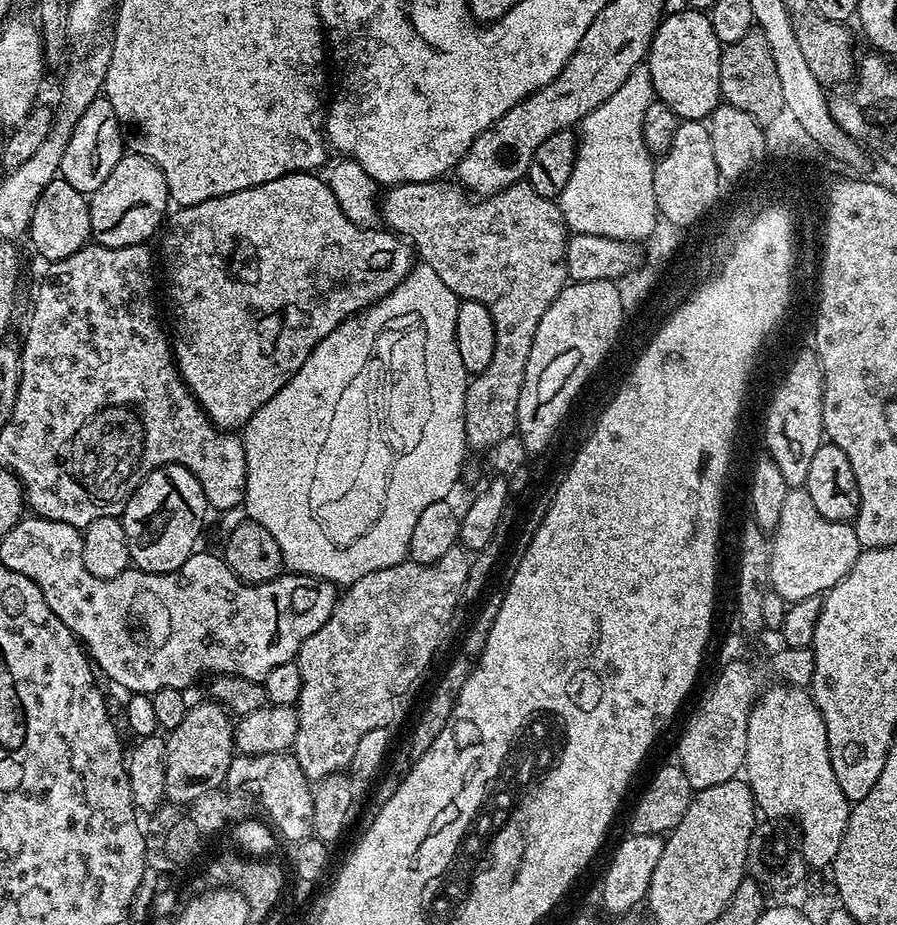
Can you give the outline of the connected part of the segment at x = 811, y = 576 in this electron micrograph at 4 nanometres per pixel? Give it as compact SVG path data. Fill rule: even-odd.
M803 487L793 488L786 494L786 502L782 502L778 526L770 536L768 579L771 591L789 602L827 593L847 576L861 551L856 529L851 523L822 518L810 494Z

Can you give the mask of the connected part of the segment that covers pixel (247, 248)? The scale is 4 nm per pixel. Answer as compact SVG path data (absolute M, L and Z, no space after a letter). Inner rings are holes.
M291 172L282 178L274 178L270 182L262 182L258 186L250 186L246 190L238 190L234 194L226 194L218 198L210 198L206 202L198 202L197 204L189 204L180 206L175 209L167 217L166 227L163 229L164 236L164 256L168 259L168 280L172 285L169 286L168 292L172 295L172 328L170 324L170 343L172 345L172 355L176 362L176 368L180 372L180 376L184 379L184 384L192 391L192 397L199 402L204 413L212 419L213 424L218 428L225 430L236 430L248 423L248 419L257 412L266 402L270 402L270 398L274 398L274 394L278 394L278 390L282 390L282 386L286 386L286 382L290 382L290 378L294 378L294 374L298 374L298 370L302 370L302 362L306 362L306 358L310 358L310 354L314 350L314 346L318 346L318 342L322 342L322 338L326 338L326 334L330 334L337 328L343 320L349 320L358 312L363 312L370 304L376 304L386 294L390 294L398 287L412 271L414 267L414 252L411 247L396 232L385 230L386 232L375 232L375 227L364 227L355 224L350 218L346 218L346 214L338 206L338 198L334 198L332 188L328 185L327 179L321 178L319 175L310 172Z

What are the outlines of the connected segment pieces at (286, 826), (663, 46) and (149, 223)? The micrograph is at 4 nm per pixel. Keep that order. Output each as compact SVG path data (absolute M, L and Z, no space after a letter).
M291 751L258 753L256 756L233 755L227 783L241 784L250 795L257 796L271 827L281 837L284 835L288 842L314 836L314 788Z
M683 10L665 15L656 26L652 45L648 48L646 67L652 79L652 91L681 121L707 121L712 111L722 103L720 95L720 54L722 45L710 26L707 11Z
M125 154L110 170L106 182L91 193L90 210L91 239L102 246L121 248L151 241L151 236L161 231L170 212L170 197L166 178L154 161L139 154Z

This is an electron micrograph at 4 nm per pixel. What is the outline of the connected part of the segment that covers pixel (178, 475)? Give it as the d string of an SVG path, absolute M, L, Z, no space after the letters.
M163 464L161 468L145 475L144 481L134 490L134 494L126 502L122 513L122 523L126 530L126 542L128 543L128 559L141 572L173 572L181 568L193 552L197 551L200 540L200 531L204 528L204 512L206 513L206 501L204 491L181 464Z

